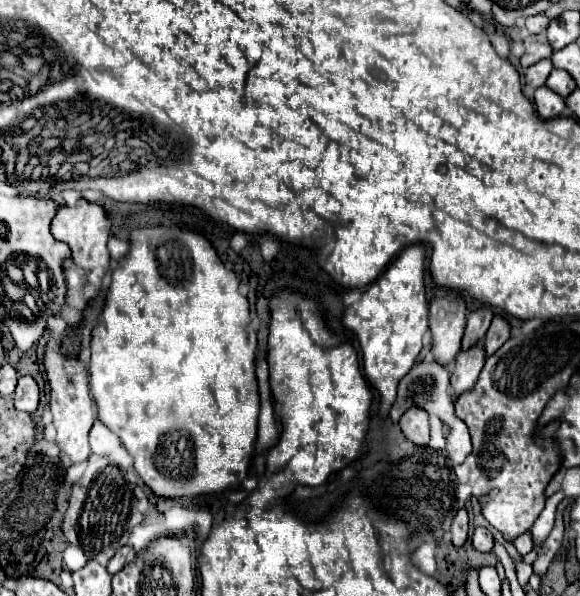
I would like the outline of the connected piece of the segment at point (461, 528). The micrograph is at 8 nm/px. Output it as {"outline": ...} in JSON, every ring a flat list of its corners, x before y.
{"outline":[[461,508,455,518,453,518,453,526,451,526,451,536,453,536,453,544,455,546,463,546,467,540,469,528,469,517,467,510]]}

